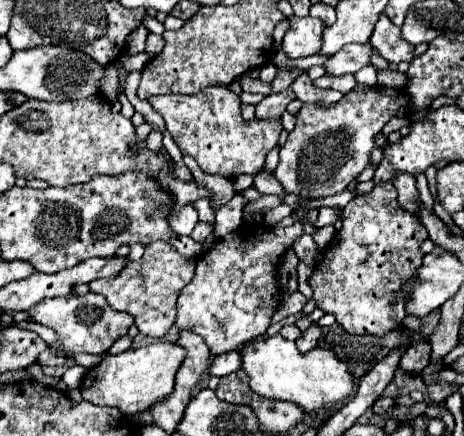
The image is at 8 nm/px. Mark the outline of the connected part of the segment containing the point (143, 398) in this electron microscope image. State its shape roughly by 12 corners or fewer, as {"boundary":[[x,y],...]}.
{"boundary":[[150,343],[86,373],[82,399],[138,415],[172,393],[186,349]]}

